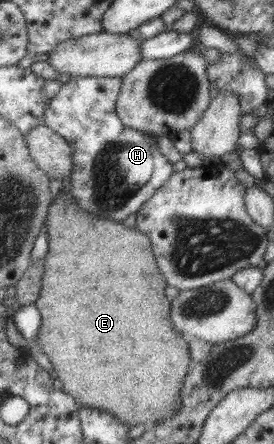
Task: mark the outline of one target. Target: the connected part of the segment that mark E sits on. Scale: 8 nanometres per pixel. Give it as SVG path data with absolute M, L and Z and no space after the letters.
M62 189L49 204L44 228L47 234L48 250L42 259L42 284L34 303L40 315L39 330L37 330L34 341L42 353L48 357L52 369L62 383L61 390L69 394L81 407L103 410L114 415L118 420L129 424L130 427L139 423L148 426L172 414L177 406L180 407L180 383L191 364L187 344L189 340L183 337L181 333L177 333L169 321L170 300L163 294L163 289L167 286L166 281L155 264L147 235L137 231L135 227L126 227L117 220L107 219L85 211L70 194L70 191L64 192Z

